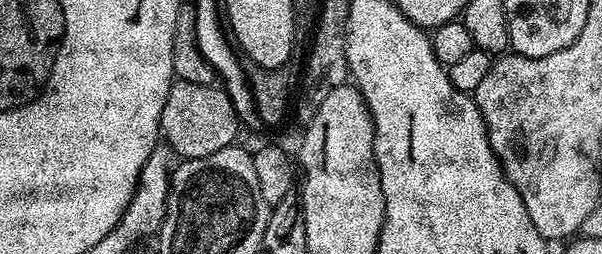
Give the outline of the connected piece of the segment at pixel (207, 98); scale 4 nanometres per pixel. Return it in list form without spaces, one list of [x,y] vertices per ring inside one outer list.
[[[176,80],[165,99],[165,107],[159,120],[162,140],[166,148],[176,158],[192,161],[205,155],[213,155],[213,151],[221,151],[225,147],[236,144],[235,136],[241,133],[239,116],[231,102],[226,88],[218,84],[202,85],[201,83],[185,83]]]

